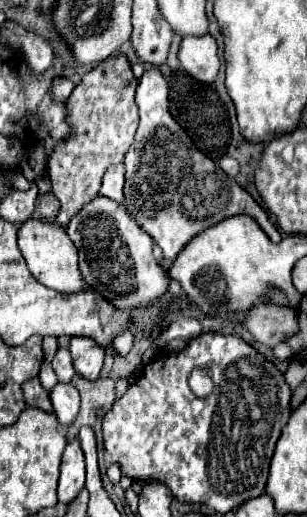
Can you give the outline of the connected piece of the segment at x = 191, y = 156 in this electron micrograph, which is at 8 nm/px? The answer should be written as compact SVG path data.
M157 67L143 73L135 99L141 121L123 161L127 169L123 205L127 213L133 213L139 227L153 235L165 257L175 259L201 231L241 213L253 217L271 241L281 241L281 233L259 203L235 179L225 175L219 165L215 167L215 161L203 155L173 119L169 113L169 85Z

